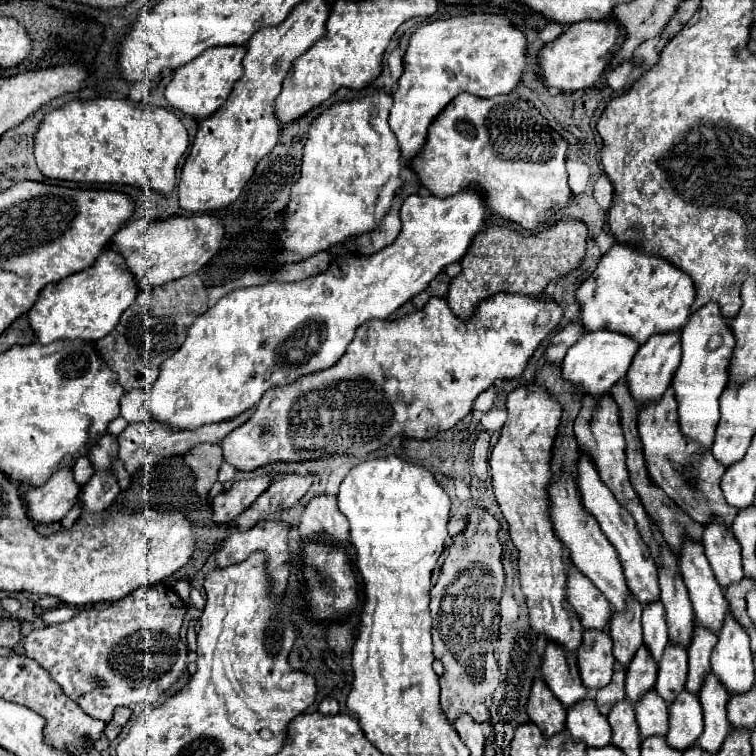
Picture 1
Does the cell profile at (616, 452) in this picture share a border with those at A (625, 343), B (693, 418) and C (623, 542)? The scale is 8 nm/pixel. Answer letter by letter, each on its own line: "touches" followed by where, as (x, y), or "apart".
A: touches (597, 397)
B: apart
C: touches (621, 505)

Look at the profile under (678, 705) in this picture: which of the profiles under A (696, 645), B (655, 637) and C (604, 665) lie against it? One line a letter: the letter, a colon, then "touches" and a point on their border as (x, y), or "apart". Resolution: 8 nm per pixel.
A: touches (690, 691)
B: apart
C: apart

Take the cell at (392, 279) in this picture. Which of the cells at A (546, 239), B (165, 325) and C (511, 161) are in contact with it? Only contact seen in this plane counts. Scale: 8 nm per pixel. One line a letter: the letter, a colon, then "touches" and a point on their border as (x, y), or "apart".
A: touches (471, 242)
B: touches (177, 348)
C: touches (463, 190)

